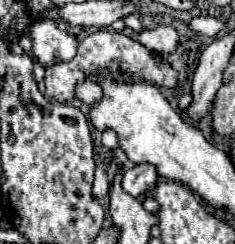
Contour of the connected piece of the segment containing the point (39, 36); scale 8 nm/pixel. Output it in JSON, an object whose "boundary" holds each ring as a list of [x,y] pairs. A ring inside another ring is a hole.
{"boundary":[[[53,19],[35,21],[25,35],[33,41],[31,57],[45,69],[51,67],[51,63],[67,63],[77,53],[77,37],[57,29]]]}

